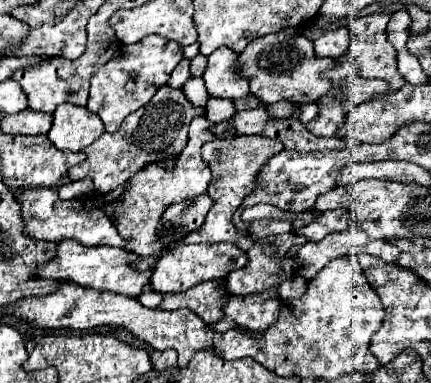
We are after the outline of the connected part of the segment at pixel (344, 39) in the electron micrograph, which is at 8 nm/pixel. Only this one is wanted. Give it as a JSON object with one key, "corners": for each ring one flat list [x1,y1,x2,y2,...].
{"corners":[[339,26,333,30,327,30,325,34,321,34,315,40,315,54,317,56,331,56,331,58,339,58,347,52,349,44,353,40,353,34,349,32,349,28]]}

